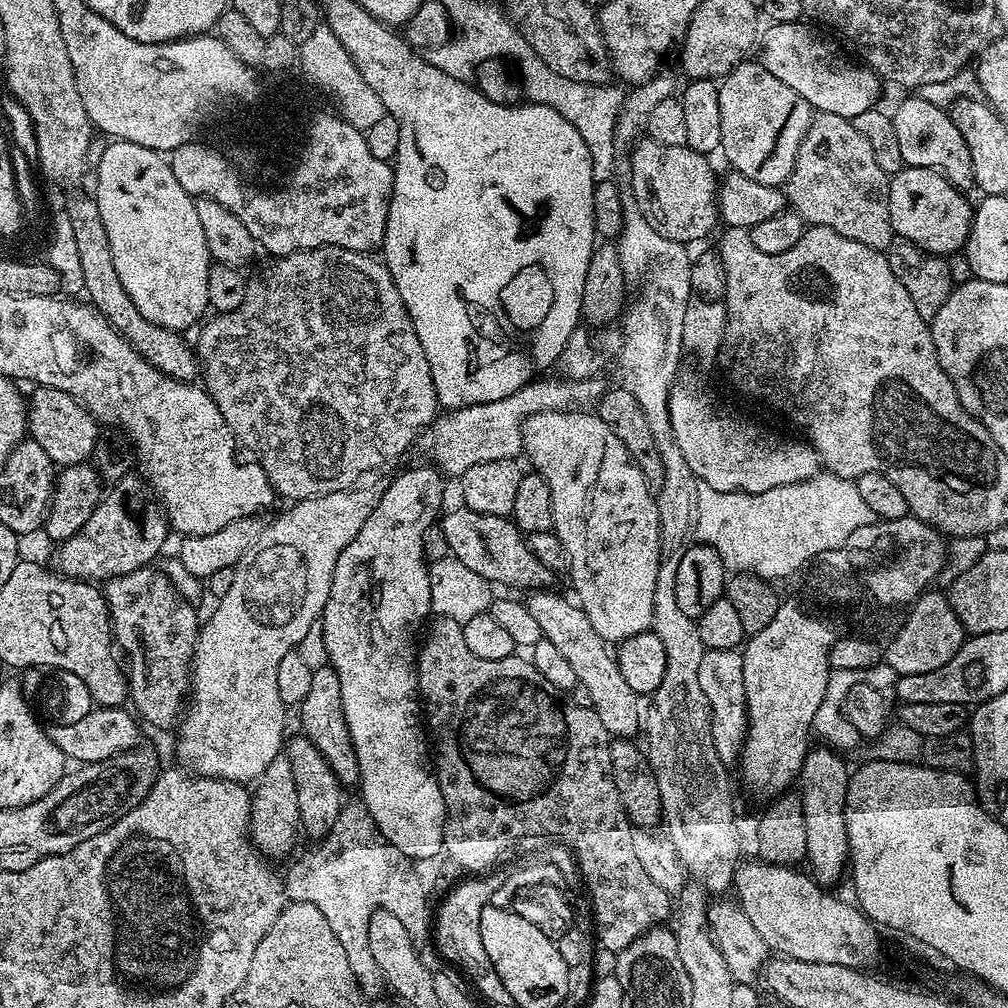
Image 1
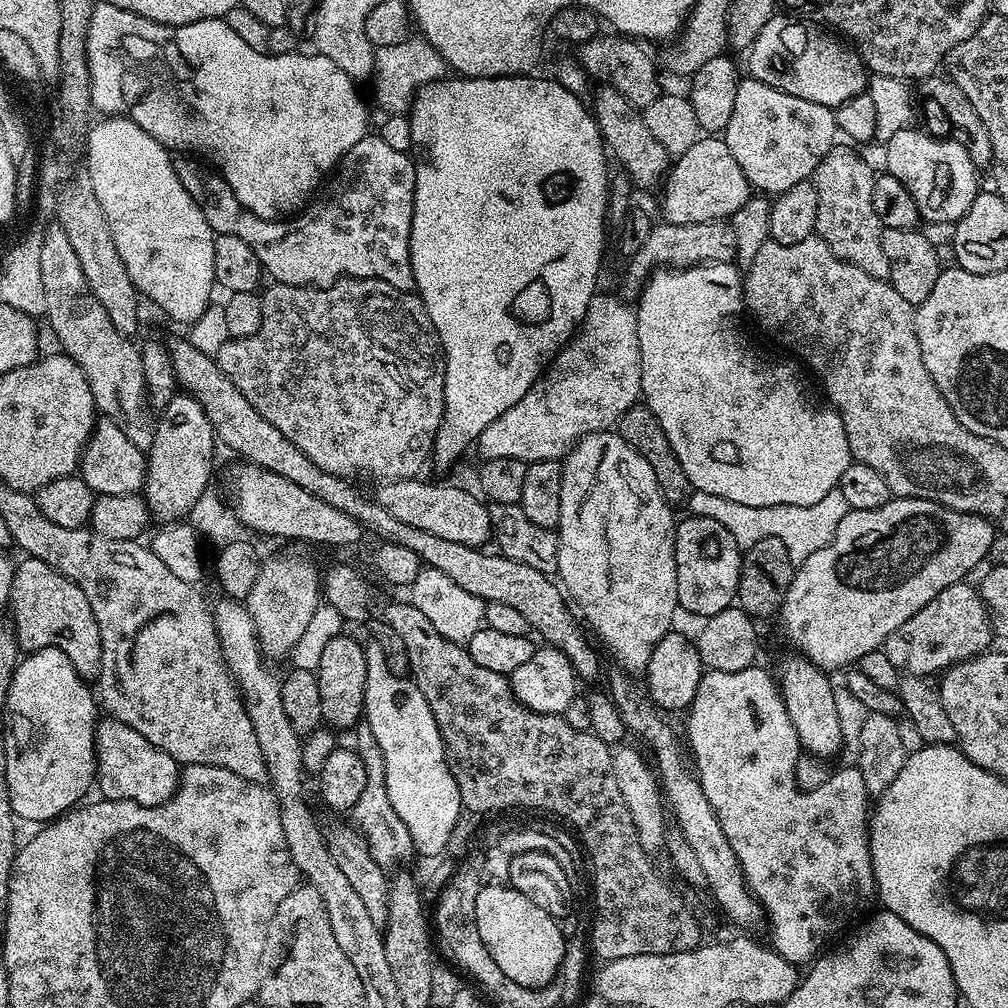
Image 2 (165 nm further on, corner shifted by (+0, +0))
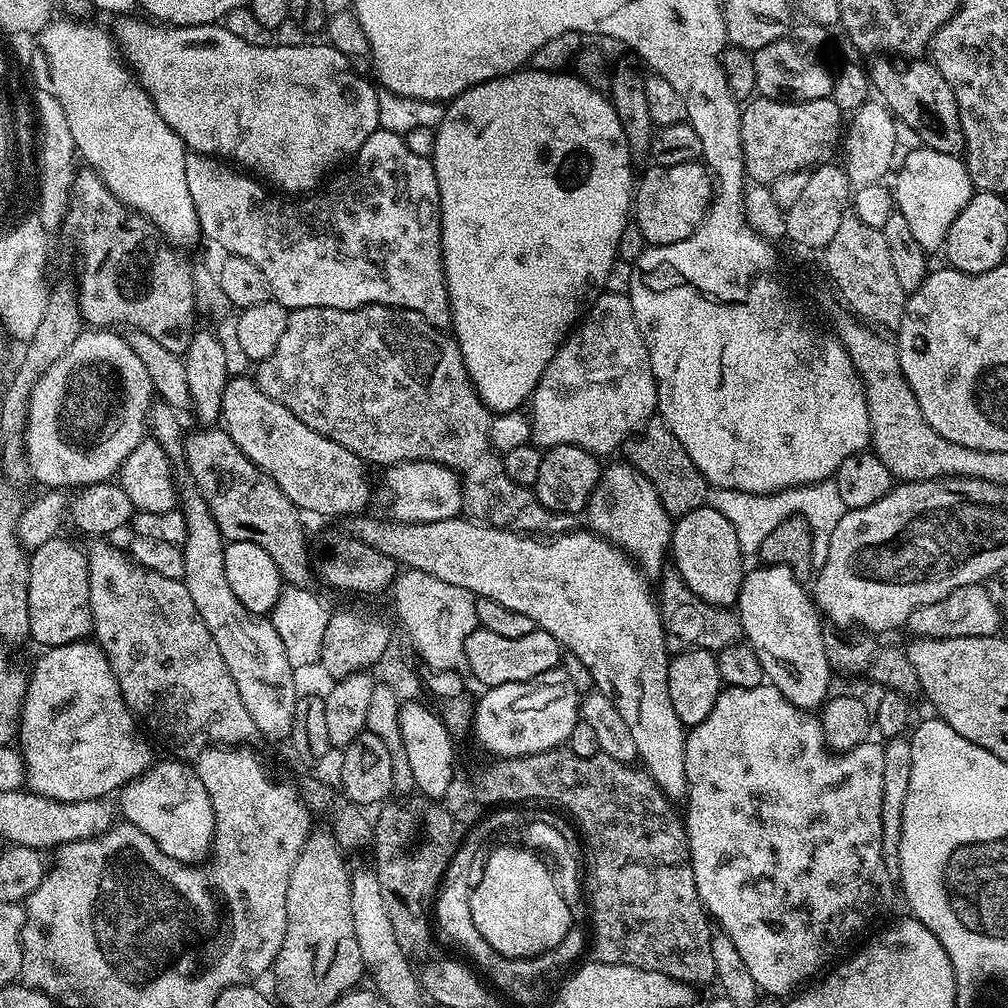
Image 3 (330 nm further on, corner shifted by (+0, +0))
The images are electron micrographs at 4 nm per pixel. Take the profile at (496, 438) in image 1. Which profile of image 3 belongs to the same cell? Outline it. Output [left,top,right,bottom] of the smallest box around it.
[531,291,657,458]

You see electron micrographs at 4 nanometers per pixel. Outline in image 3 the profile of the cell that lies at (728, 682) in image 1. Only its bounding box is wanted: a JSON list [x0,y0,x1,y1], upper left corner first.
[684,682,898,998]

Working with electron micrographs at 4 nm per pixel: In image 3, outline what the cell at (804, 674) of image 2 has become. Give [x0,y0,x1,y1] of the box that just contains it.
[738,564,834,710]

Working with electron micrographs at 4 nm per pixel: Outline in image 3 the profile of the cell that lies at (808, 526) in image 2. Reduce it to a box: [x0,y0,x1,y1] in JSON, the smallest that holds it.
[707,479,845,569]

